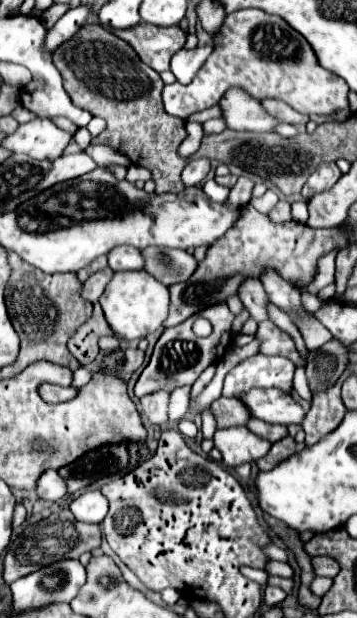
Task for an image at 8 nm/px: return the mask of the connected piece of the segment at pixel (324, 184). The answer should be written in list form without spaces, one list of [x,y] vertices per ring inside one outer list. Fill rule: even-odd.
[[[321,163],[319,169],[309,177],[305,187],[301,189],[301,195],[309,201],[315,193],[331,189],[341,176],[341,171],[333,163]]]

